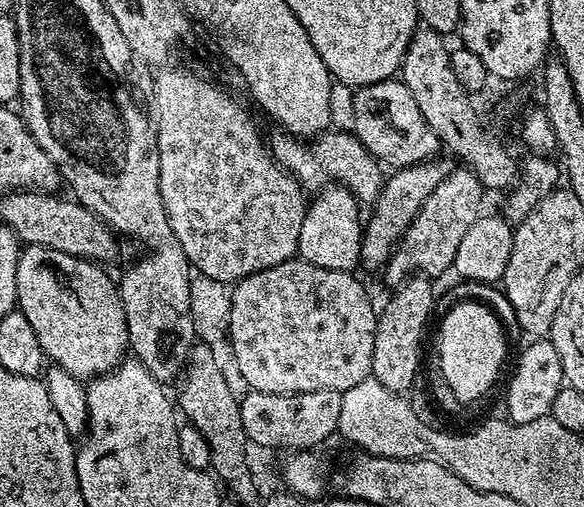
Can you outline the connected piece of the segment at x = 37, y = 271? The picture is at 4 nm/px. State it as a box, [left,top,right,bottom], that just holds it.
[16,245,129,379]

